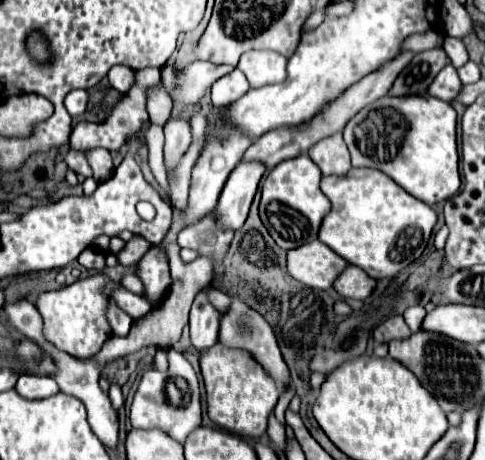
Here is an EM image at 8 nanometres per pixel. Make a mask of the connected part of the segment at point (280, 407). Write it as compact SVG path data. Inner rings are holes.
M291 387L287 393L283 393L283 395L279 397L279 403L277 403L277 407L275 407L275 417L277 417L277 421L279 421L281 425L285 425L285 417L283 417L283 413L285 413L289 401L293 399L293 395L295 395L295 389Z

